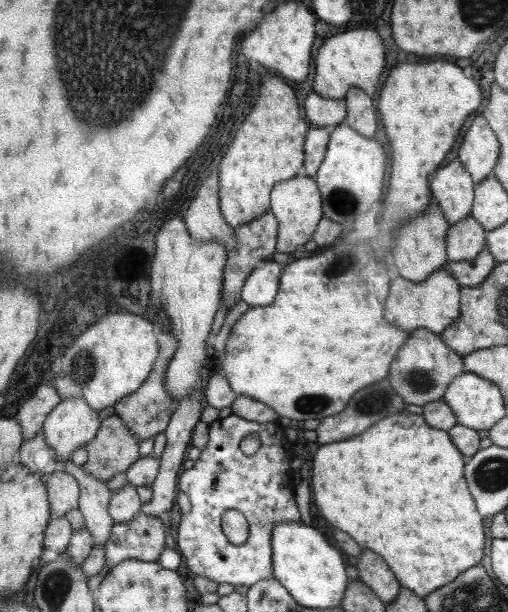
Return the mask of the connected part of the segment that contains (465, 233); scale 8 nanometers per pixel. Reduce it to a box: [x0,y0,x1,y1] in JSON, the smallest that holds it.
[447,217,487,262]

